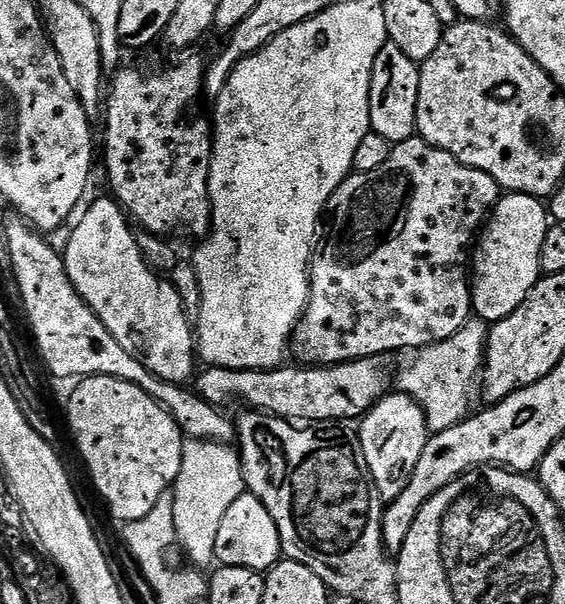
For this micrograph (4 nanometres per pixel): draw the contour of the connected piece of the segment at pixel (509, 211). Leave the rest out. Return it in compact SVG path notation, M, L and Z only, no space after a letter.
M507 193L491 210L481 234L473 248L473 274L471 280L471 305L474 314L490 325L508 319L525 301L528 293L534 289L541 278L539 262L541 261L541 241L545 241L545 233L549 226L549 211L544 200L535 199L532 195Z

